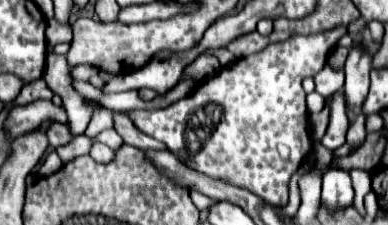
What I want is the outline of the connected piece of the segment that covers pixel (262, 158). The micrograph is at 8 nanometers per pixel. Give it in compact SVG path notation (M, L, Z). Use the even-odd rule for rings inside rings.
M338 26L330 32L310 36L298 34L288 38L286 42L268 44L262 52L224 66L218 74L202 82L192 94L174 102L166 110L130 110L128 118L140 132L162 142L188 168L202 172L214 180L224 180L232 186L246 188L274 208L284 208L288 204L288 186L292 174L302 166L302 162L314 148L312 136L308 132L306 92L302 90L302 80L322 70L330 48L336 46L340 36L346 34L344 28L346 26Z

